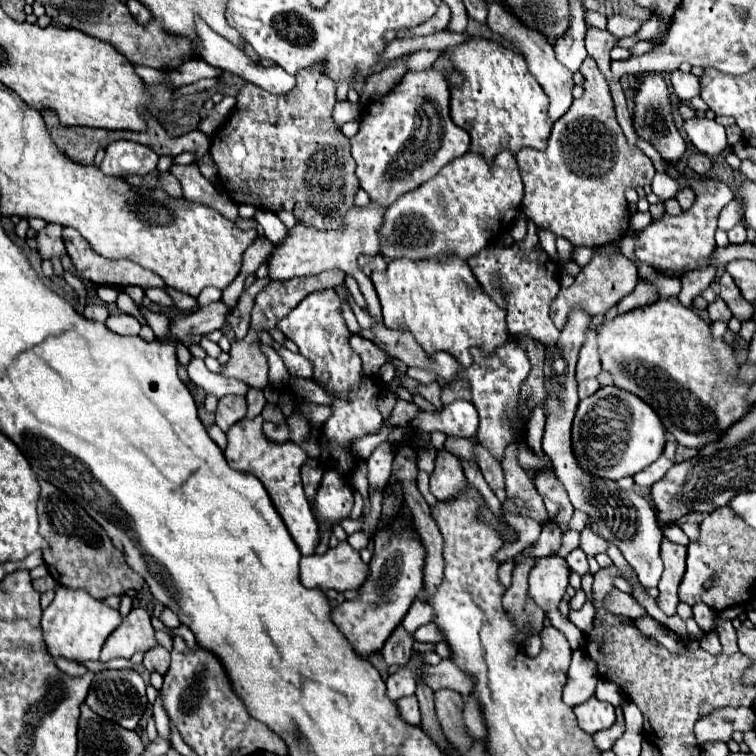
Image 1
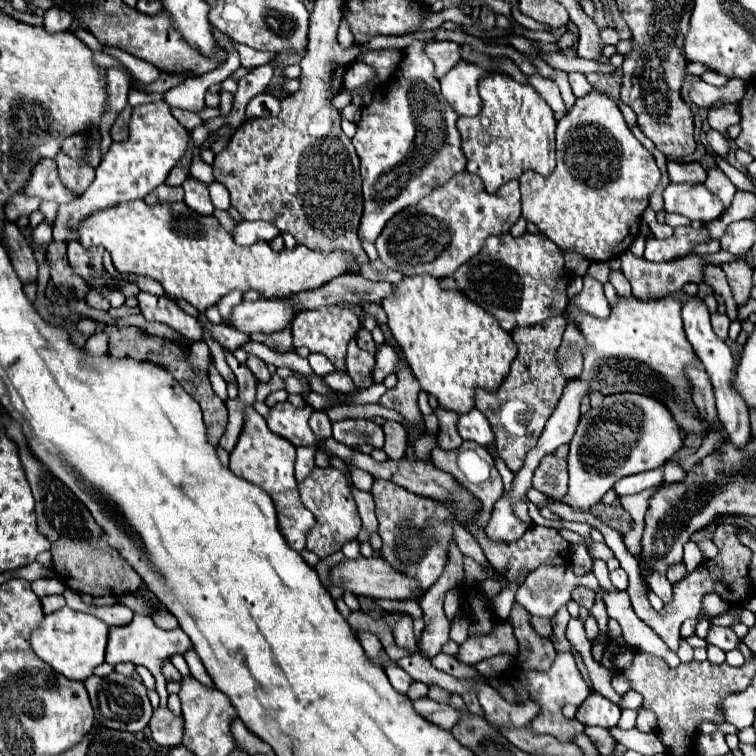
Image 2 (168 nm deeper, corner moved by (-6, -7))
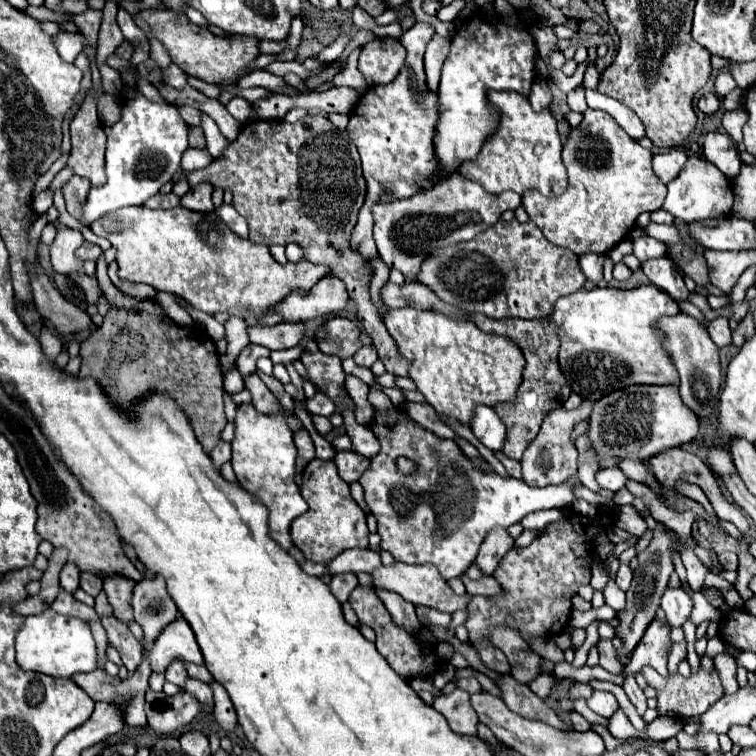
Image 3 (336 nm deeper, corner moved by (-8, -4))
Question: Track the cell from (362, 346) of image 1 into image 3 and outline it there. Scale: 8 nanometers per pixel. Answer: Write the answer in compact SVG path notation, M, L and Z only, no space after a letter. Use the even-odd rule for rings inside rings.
M333 317L327 321L327 339L317 343L327 355L337 355L341 359L352 357L361 347L359 327L347 317Z

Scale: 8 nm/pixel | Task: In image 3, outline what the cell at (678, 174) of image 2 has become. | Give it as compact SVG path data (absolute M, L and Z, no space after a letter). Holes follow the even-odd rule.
M673 149L669 153L657 153L653 157L653 171L661 177L661 181L669 183L681 173L685 163L687 163L687 155L679 149Z

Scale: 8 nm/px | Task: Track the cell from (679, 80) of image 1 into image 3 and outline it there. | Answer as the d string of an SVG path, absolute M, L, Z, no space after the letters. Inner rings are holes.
M705 93L705 95L701 95L701 99L699 99L699 109L701 109L703 113L707 113L707 115L715 113L715 111L719 109L719 97L717 97L715 93Z

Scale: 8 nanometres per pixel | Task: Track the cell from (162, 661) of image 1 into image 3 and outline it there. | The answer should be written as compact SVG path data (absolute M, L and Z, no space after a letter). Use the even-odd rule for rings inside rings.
M173 661L173 663L167 667L167 671L165 671L165 679L183 689L185 679L187 679L187 671L185 671L183 663L181 663L181 661Z

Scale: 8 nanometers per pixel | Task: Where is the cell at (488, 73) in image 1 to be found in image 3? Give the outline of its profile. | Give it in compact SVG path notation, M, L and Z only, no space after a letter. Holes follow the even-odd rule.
M489 91L487 99L499 113L499 125L483 143L477 159L465 161L459 171L471 181L477 181L489 193L511 189L521 195L533 187L543 195L559 195L567 185L567 173L561 161L557 121L551 111L543 109L535 113L529 99L515 91Z

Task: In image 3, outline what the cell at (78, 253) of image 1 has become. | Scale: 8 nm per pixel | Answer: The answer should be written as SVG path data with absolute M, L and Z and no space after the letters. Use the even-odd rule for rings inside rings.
M85 241L85 245L77 249L77 257L79 257L81 261L87 261L87 259L89 259L89 261L97 261L97 259L101 257L101 247L95 245L95 243Z

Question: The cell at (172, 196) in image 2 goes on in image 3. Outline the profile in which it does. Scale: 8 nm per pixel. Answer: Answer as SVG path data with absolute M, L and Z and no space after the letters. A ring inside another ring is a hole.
M158 193L149 198L144 205L150 209L171 209L179 205L179 197L175 193Z

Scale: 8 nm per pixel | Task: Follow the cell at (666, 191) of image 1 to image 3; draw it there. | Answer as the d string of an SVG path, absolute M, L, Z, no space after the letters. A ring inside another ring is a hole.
M689 155L689 161L679 173L679 177L667 185L667 197L665 197L663 209L671 213L673 217L693 223L693 221L703 221L703 219L727 217L727 213L731 211L731 201L733 201L731 181L713 163L697 155Z

